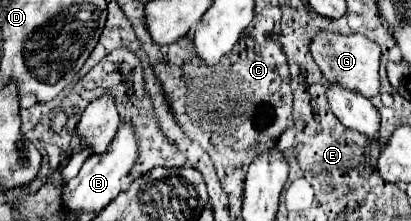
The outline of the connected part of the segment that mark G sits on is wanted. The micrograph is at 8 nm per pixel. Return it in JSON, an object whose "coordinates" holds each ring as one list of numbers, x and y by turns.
{"coordinates":[[322,32,310,44,310,52,328,82,334,82,346,90,358,92,364,98,374,98,380,92,380,80,378,80,380,46,368,40,366,36,360,36,360,34,344,36,338,32]]}

